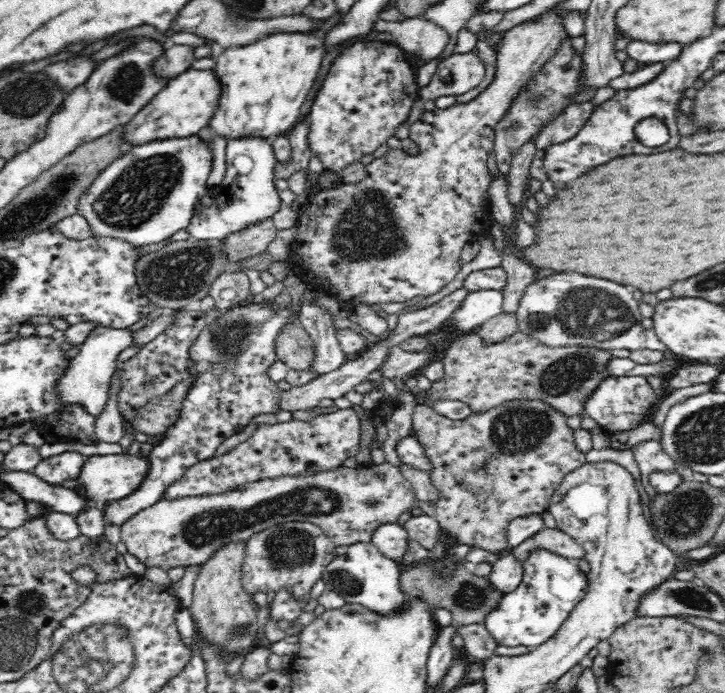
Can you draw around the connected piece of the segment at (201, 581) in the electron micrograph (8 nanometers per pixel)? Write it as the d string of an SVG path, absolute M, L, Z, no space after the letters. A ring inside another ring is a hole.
M232 541L224 543L218 550L212 553L212 556L199 565L199 571L193 582L193 602L190 606L192 618L196 623L197 633L200 633L204 639L222 647L226 654L231 656L236 653L252 651L256 648L256 631L259 630L256 606L253 603L252 594L248 594L243 587L242 564L246 556L247 543L244 541Z

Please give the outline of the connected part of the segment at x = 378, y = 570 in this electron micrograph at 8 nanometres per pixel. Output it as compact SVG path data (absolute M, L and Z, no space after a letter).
M359 542L350 546L339 546L336 556L324 569L322 580L326 590L336 592L347 604L360 604L379 614L392 614L394 610L408 606L406 598L398 588L400 568L398 562L384 556L371 542Z

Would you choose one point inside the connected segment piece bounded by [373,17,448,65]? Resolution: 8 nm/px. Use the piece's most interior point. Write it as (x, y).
(424, 39)

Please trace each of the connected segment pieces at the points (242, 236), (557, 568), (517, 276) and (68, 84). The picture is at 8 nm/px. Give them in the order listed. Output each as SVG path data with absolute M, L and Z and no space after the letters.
M272 216L262 218L254 224L246 225L242 230L229 234L224 238L226 244L222 249L232 261L241 261L264 252L277 232Z
M544 547L532 549L521 567L523 577L518 588L505 594L483 623L498 644L533 648L552 638L572 610L584 600L588 577L580 571L575 560L561 557Z
M508 246L506 252L501 256L501 267L506 273L506 284L502 288L502 310L504 314L515 314L526 287L536 280L536 276L530 266L526 266L524 261L518 260L510 253Z
M78 58L70 62L56 62L43 69L44 76L48 77L60 90L69 93L80 84L84 84L97 63L89 59Z

